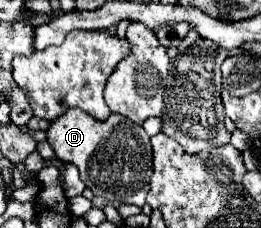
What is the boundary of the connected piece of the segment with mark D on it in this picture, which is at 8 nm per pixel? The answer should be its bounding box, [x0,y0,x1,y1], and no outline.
[47,108,153,208]

